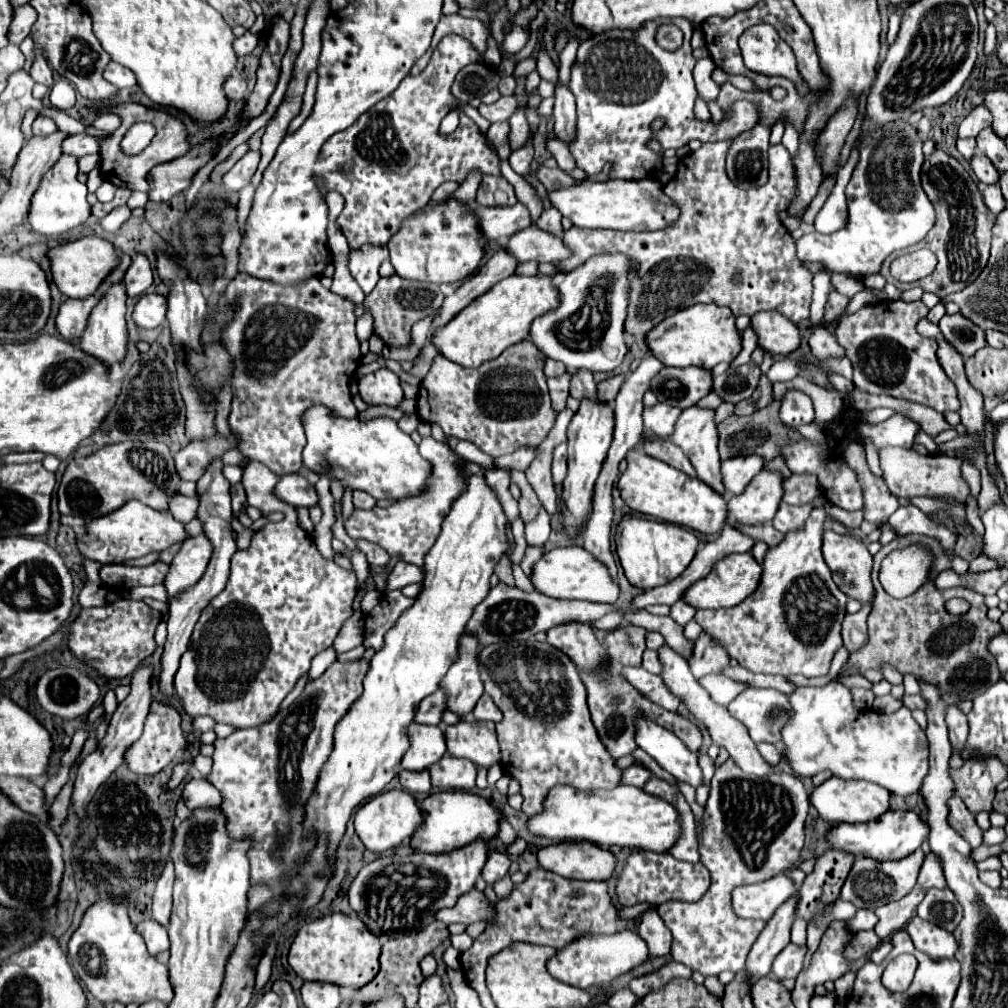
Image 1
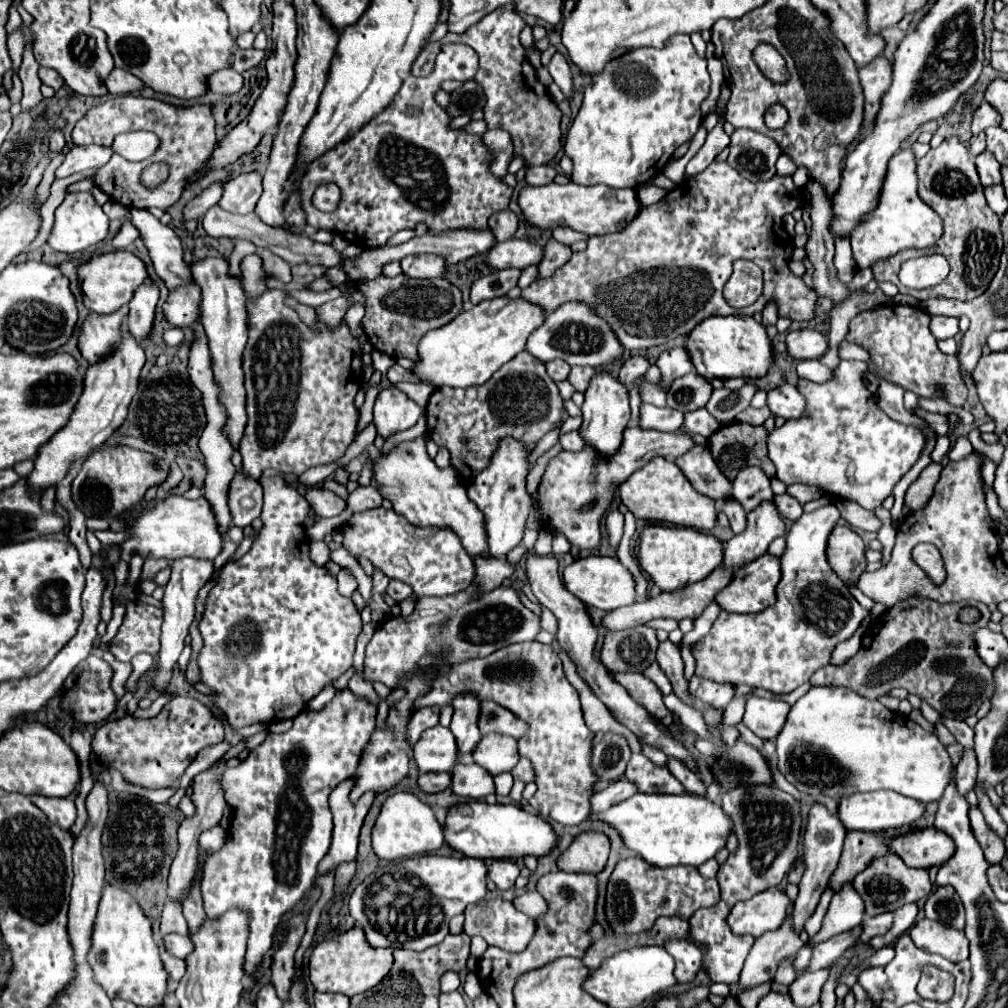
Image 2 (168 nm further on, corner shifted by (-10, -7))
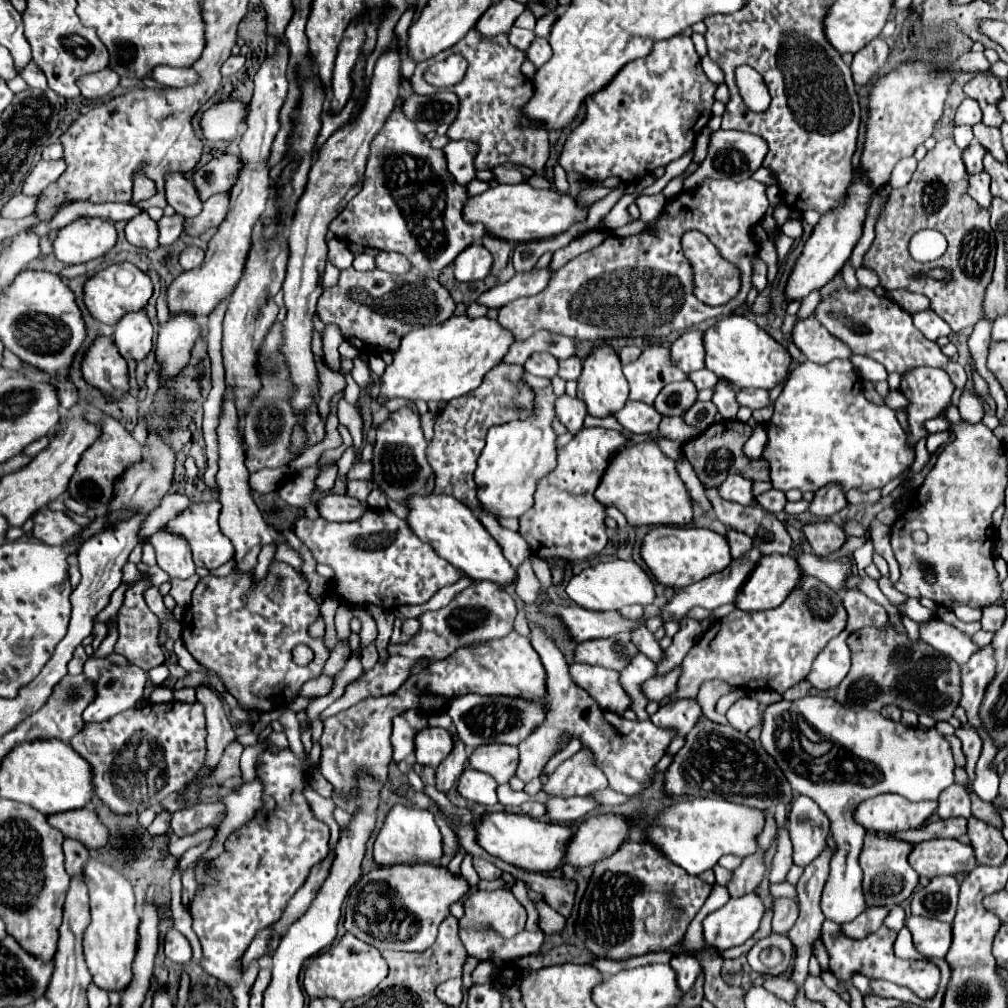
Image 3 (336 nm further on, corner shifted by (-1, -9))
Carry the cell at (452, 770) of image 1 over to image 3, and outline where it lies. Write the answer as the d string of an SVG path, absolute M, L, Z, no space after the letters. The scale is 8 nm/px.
M466 768L458 780L458 792L466 800L484 804L484 806L494 806L498 802L496 798L496 782L484 772L478 772L474 768Z

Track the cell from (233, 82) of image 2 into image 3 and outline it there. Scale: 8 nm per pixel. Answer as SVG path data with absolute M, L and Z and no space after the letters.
M158 66L154 70L154 80L170 86L170 88L186 88L198 82L198 74L194 74L194 68L174 68L174 66Z

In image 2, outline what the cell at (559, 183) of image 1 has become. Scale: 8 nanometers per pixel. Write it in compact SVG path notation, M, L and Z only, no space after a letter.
M533 166L533 168L527 168L525 170L525 182L529 184L529 186L543 186L543 184L549 184L549 182L553 182L553 178L555 178L555 168L551 168L551 166Z

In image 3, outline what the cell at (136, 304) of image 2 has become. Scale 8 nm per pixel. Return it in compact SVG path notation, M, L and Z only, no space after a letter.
M138 310L138 312L126 314L116 324L114 342L124 358L142 360L152 350L152 336L154 336L154 330L146 310Z

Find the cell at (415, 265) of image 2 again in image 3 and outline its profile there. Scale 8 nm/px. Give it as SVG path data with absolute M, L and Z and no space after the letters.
M382 252L376 256L376 266L390 274L406 274L406 270L412 268L410 262L406 262L406 258L402 258L398 252Z

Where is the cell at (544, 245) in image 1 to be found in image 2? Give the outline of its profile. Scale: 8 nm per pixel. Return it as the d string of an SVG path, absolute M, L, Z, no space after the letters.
M513 238L507 242L497 242L491 250L487 250L485 264L495 270L527 268L531 264L539 264L539 258L543 258L541 246Z

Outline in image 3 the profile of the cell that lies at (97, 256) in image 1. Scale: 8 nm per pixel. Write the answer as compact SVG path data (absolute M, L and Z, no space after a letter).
M130 262L112 264L112 266L100 270L98 274L94 274L92 278L88 278L84 284L84 304L86 304L88 312L92 314L92 318L96 318L98 322L108 324L108 326L114 326L124 314L128 314L132 310L144 308L150 296L152 296L150 278Z

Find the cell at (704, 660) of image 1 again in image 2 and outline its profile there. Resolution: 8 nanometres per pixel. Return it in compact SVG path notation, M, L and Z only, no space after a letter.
M693 676L691 682L689 682L689 694L691 694L691 698L701 700L709 708L725 710L725 706L733 698L733 686L729 686L729 684L715 684L711 680L699 680L697 676Z

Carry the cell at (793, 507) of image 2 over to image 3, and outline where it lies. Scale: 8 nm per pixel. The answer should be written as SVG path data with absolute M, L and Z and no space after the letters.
M772 488L772 490L756 496L756 502L758 502L764 510L768 510L768 512L772 512L772 514L780 514L780 512L784 510L784 506L786 506L786 496L784 496L784 492Z

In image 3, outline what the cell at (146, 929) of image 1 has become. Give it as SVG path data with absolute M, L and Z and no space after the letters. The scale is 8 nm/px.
M172 928L164 938L164 954L172 962L184 964L192 958L192 948L190 948L190 942L176 928Z

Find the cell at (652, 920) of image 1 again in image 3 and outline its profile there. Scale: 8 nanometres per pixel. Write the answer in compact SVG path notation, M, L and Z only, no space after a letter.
M676 954L672 960L670 960L670 966L674 968L676 972L676 982L678 982L678 988L682 992L688 992L700 972L700 964L696 958L692 956L686 956L686 954Z

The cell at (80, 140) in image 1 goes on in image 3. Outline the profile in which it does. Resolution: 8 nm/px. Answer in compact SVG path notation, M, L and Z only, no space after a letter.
M40 160L24 182L24 194L38 196L48 184L56 182L56 178L60 178L64 170L66 170L64 160Z

